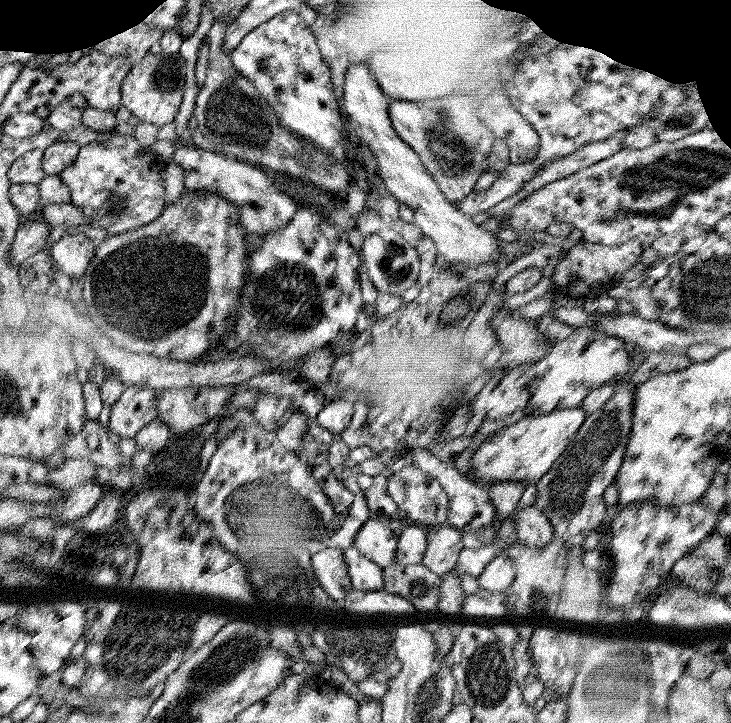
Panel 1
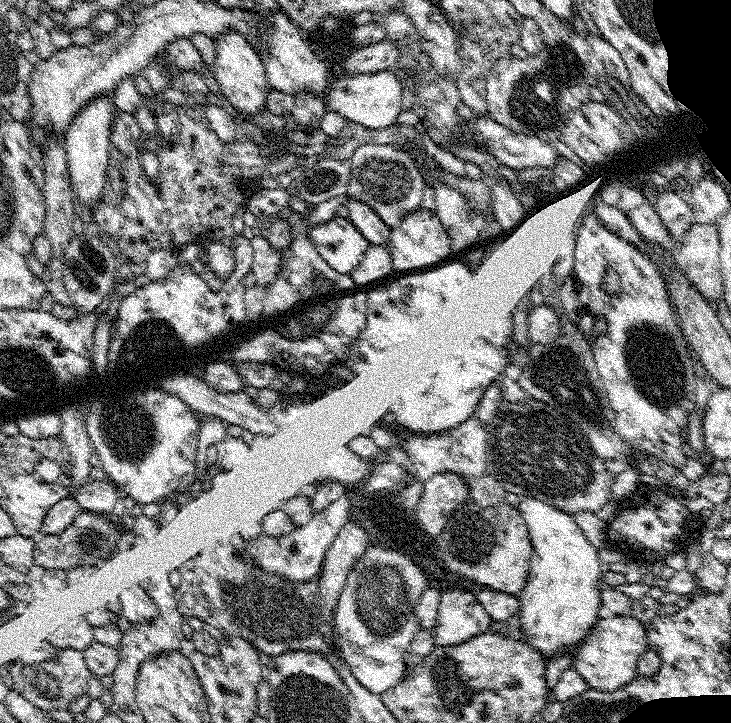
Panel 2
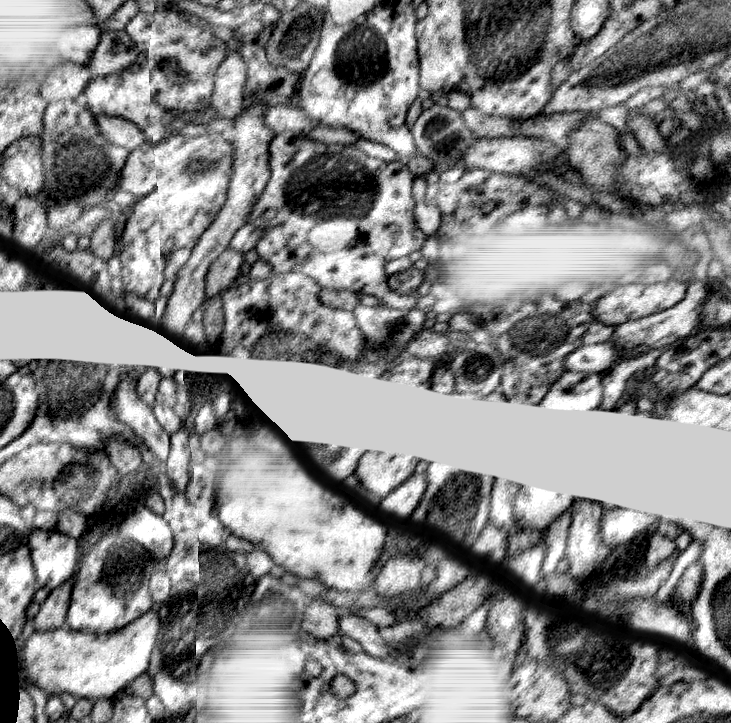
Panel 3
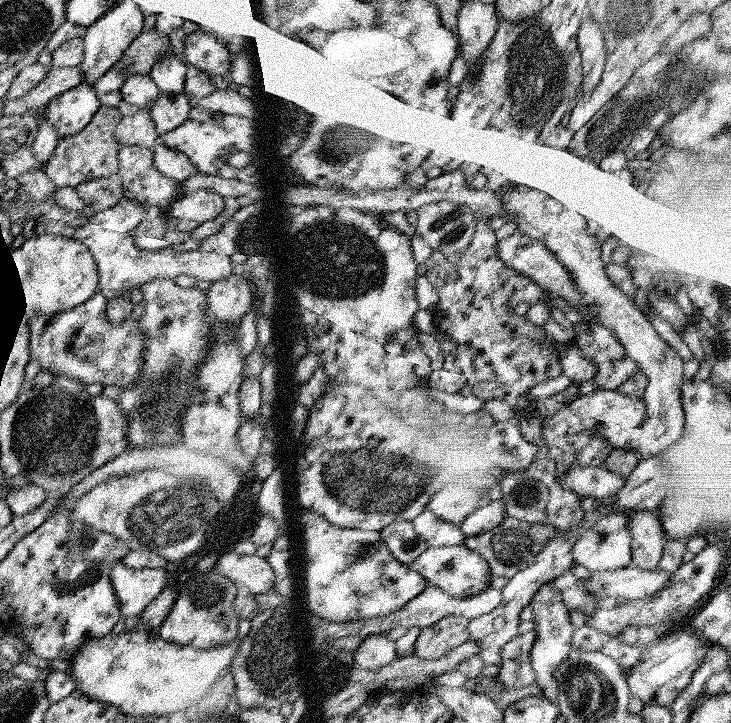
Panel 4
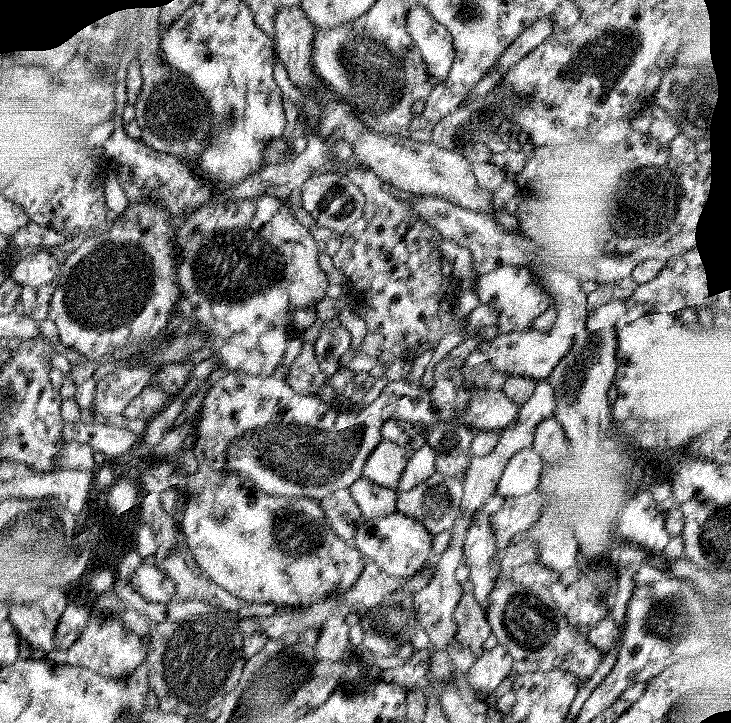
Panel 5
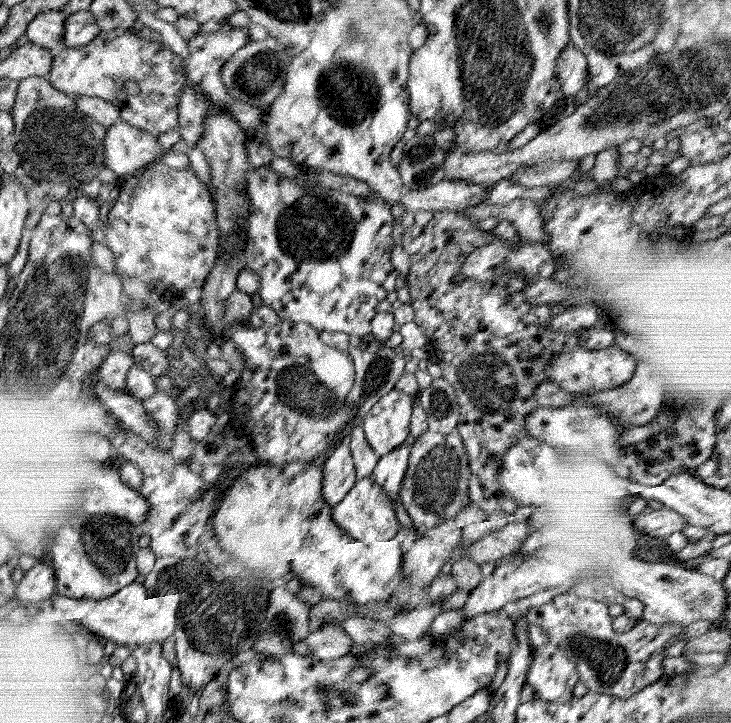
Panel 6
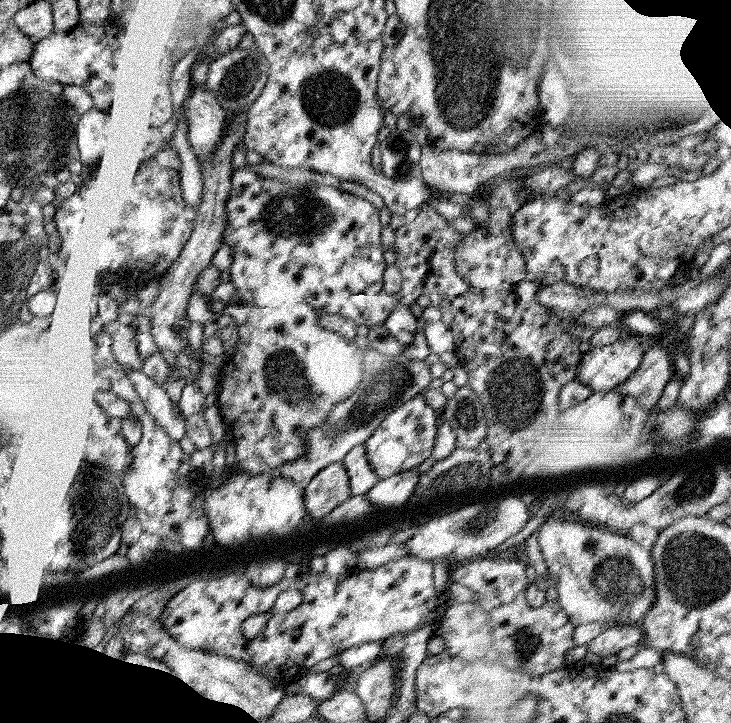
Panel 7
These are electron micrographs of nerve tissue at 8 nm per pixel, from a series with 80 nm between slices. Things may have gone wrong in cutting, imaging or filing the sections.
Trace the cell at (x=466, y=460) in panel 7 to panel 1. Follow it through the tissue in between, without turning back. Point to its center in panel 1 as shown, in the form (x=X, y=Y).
(x=418, y=585)

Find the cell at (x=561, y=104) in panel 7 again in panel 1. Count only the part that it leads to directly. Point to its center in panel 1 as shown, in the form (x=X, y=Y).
(x=496, y=112)

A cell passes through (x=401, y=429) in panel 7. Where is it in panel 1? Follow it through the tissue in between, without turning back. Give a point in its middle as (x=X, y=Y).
(x=376, y=543)

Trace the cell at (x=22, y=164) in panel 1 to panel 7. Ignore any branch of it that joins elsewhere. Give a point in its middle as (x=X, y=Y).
(x=12, y=46)

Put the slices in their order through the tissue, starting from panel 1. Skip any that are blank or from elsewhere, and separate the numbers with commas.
1, 5, 4, 2, 3, 6, 7

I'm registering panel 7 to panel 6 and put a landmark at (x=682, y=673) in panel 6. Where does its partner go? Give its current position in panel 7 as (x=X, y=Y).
(x=596, y=666)

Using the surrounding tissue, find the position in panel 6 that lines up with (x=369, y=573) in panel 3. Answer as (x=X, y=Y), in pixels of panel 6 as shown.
(x=387, y=576)

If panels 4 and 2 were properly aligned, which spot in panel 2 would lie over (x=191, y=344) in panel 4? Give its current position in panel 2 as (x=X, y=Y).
(x=228, y=582)

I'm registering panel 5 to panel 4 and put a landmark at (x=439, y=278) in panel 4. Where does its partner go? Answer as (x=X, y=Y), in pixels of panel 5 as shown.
(x=343, y=255)

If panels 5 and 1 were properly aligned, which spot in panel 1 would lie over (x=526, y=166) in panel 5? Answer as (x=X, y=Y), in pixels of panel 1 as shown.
(x=575, y=262)

